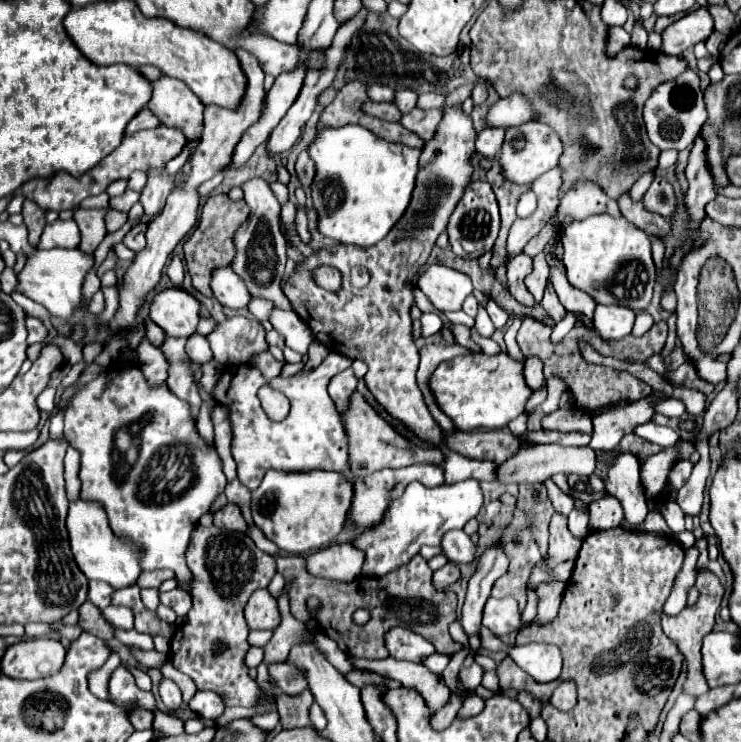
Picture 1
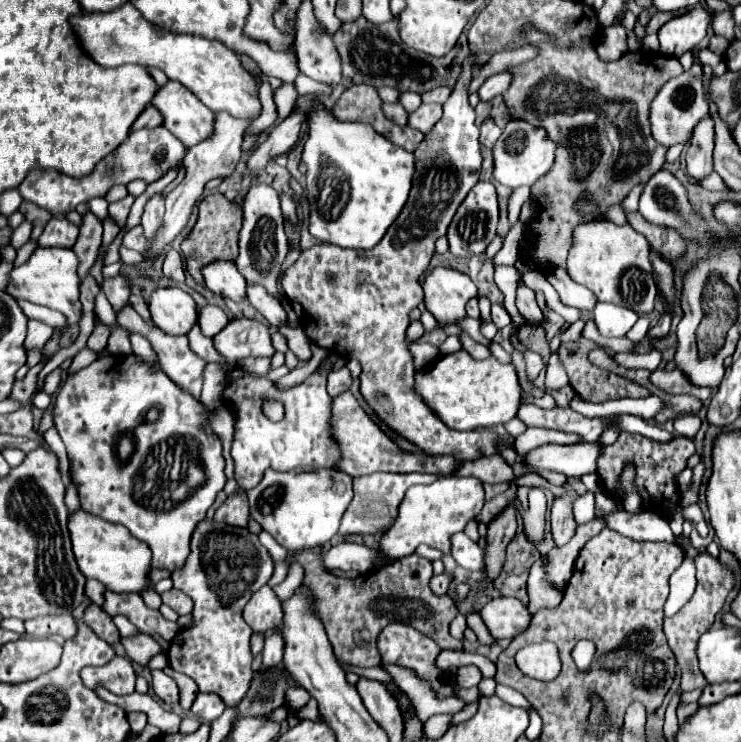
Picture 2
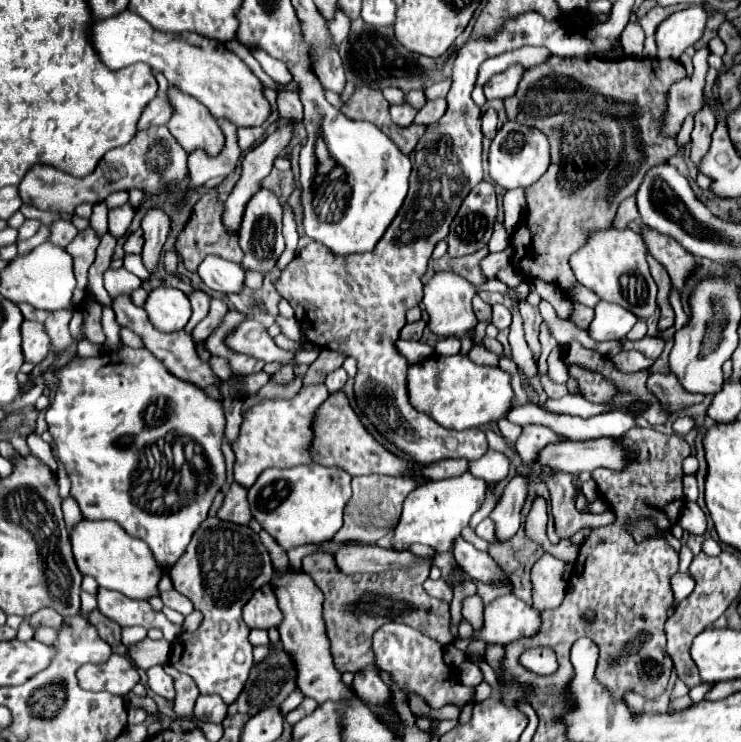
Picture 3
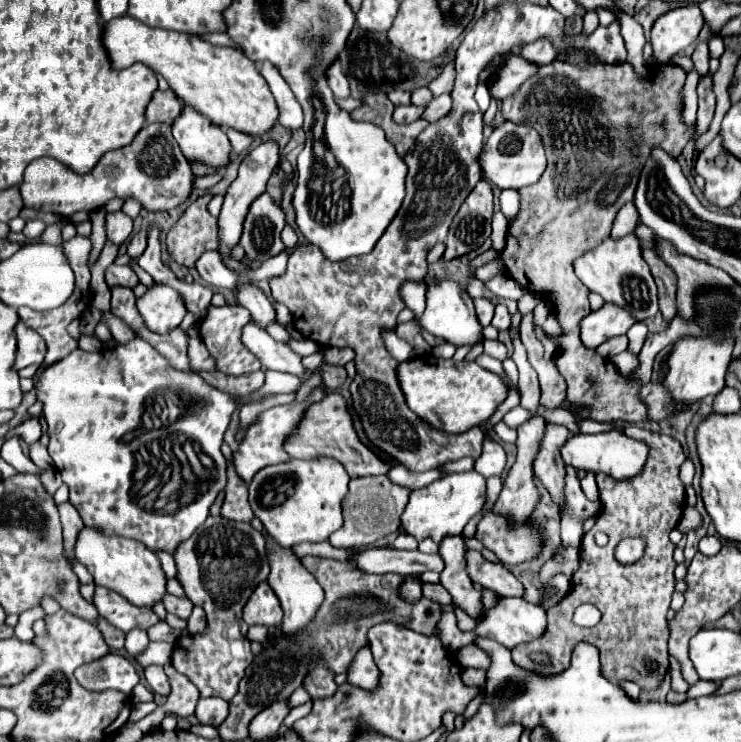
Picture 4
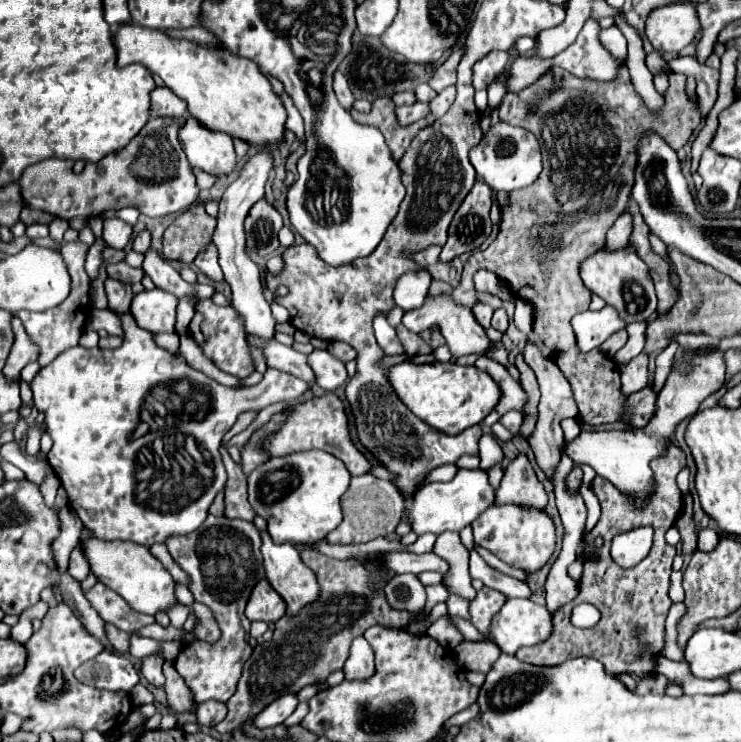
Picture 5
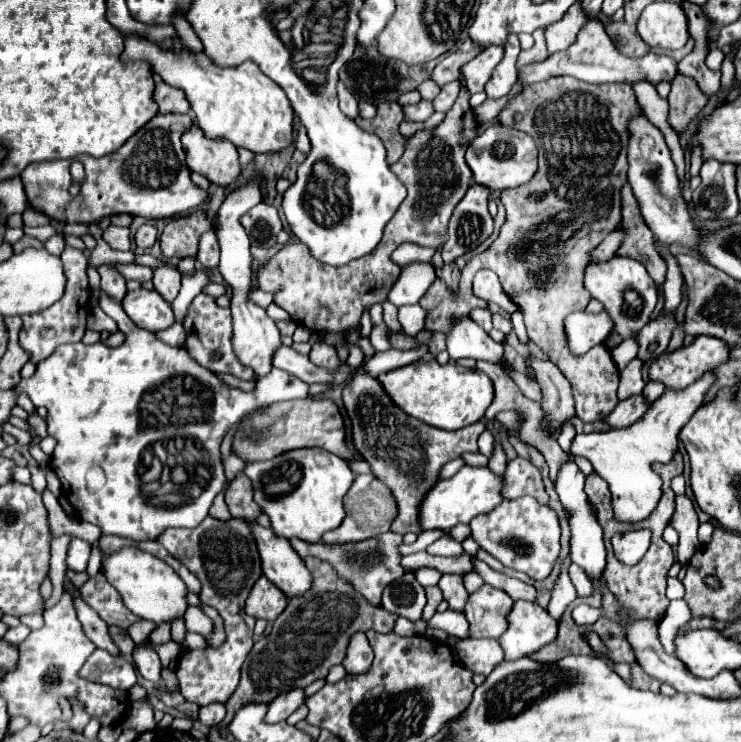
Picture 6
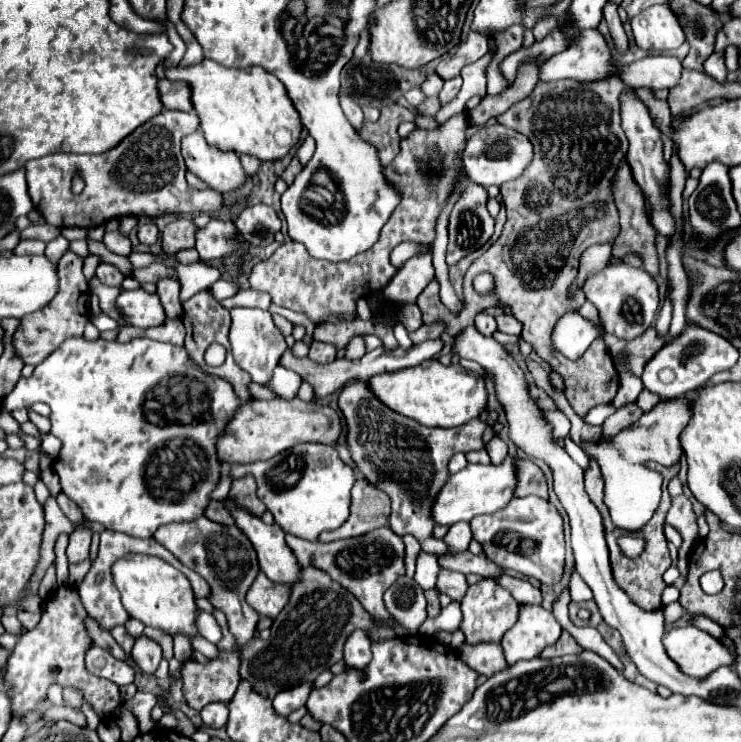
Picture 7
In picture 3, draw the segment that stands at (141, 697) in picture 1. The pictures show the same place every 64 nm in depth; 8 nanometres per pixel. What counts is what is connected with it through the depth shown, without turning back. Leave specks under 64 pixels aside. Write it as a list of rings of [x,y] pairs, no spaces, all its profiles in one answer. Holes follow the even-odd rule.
[[[112,654],[106,662],[100,664],[84,664],[78,668],[76,676],[84,690],[106,690],[122,696],[128,694],[140,680],[132,660],[120,654]]]

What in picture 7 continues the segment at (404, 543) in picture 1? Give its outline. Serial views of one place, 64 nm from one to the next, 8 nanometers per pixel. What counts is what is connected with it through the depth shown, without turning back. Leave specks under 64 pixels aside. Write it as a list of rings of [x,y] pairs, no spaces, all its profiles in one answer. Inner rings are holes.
[[[506,456],[506,460],[498,466],[488,464],[468,464],[464,470],[458,474],[452,474],[448,478],[448,484],[440,490],[440,496],[436,498],[436,504],[432,508],[432,516],[438,524],[456,524],[460,520],[472,520],[474,516],[480,514],[494,514],[514,498],[516,490],[516,456]]]

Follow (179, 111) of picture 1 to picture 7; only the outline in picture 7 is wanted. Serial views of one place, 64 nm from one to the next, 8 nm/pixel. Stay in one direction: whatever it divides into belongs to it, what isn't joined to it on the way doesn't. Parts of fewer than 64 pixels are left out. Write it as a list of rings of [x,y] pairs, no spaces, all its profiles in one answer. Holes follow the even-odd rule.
[[[200,130],[184,136],[182,156],[188,170],[216,192],[232,192],[246,184],[248,174],[244,172],[240,158],[234,152],[220,152],[218,148],[208,146]]]

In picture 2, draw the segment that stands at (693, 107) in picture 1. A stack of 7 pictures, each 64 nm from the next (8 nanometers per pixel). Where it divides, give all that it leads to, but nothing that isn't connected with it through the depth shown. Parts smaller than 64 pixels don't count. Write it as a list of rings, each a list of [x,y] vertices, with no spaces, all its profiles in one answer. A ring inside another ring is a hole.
[[[694,62],[692,70],[668,80],[668,84],[664,84],[664,88],[658,92],[656,100],[652,102],[652,116],[650,116],[652,136],[664,146],[672,146],[676,142],[686,142],[690,138],[696,122],[702,120],[706,114],[708,114],[708,104],[704,102],[702,64]]]

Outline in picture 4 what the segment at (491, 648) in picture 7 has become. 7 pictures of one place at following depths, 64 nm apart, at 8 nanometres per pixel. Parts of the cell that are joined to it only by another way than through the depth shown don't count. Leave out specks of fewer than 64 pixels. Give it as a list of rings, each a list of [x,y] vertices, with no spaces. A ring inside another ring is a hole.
[[[468,644],[468,646],[462,646],[460,650],[456,650],[456,660],[464,668],[488,670],[488,666],[490,666],[490,654],[482,648],[478,648],[476,644]],[[482,666],[486,666],[486,668],[482,668]]]

